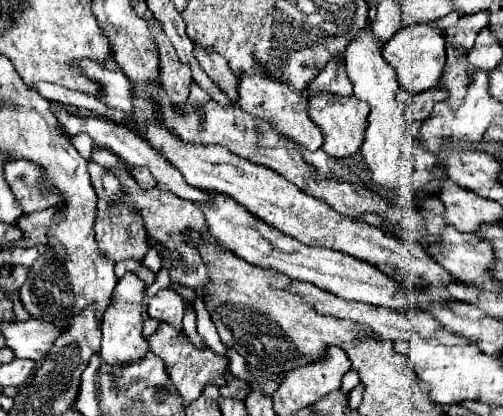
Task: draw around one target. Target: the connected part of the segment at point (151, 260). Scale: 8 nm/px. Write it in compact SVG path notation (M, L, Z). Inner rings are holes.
M149 247L147 254L143 258L143 264L154 274L157 274L162 267L162 261L154 248Z

